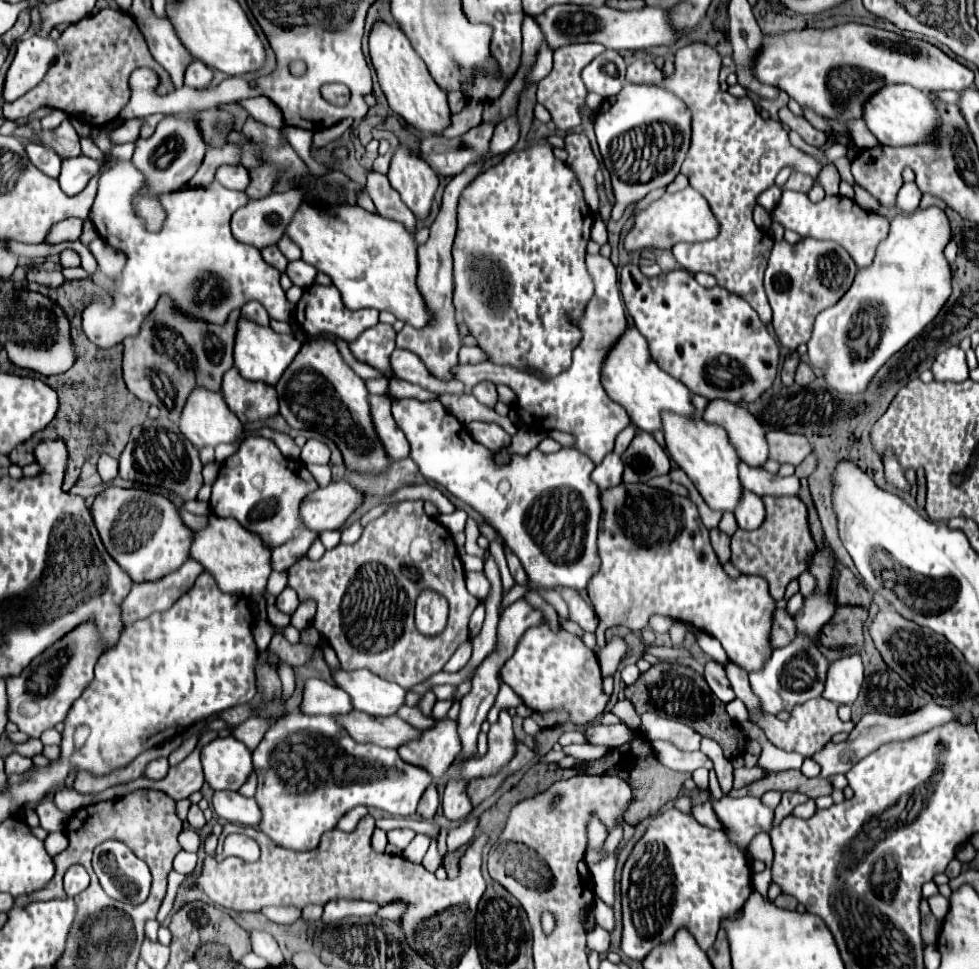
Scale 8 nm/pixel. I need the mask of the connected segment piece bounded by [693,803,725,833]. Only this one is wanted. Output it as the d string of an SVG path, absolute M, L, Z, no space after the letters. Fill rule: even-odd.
M703 803L703 805L697 805L693 807L693 817L705 825L705 827L711 827L711 829L717 829L717 831L723 831L725 833L725 827L721 827L721 821L717 819L711 803Z

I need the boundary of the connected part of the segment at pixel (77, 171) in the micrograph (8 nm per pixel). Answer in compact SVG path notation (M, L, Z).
M79 155L73 159L63 159L61 175L57 179L63 193L77 195L79 191L83 191L85 185L89 183L89 179L99 171L99 165L101 163L97 163L85 155Z

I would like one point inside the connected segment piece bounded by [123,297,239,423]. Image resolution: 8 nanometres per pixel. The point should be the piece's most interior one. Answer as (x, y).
(172, 354)

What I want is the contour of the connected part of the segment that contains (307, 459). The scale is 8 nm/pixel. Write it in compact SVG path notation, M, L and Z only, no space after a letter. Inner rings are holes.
M307 439L305 447L301 449L301 457L299 457L305 465L327 465L329 463L329 449L325 443L317 441L317 439Z

